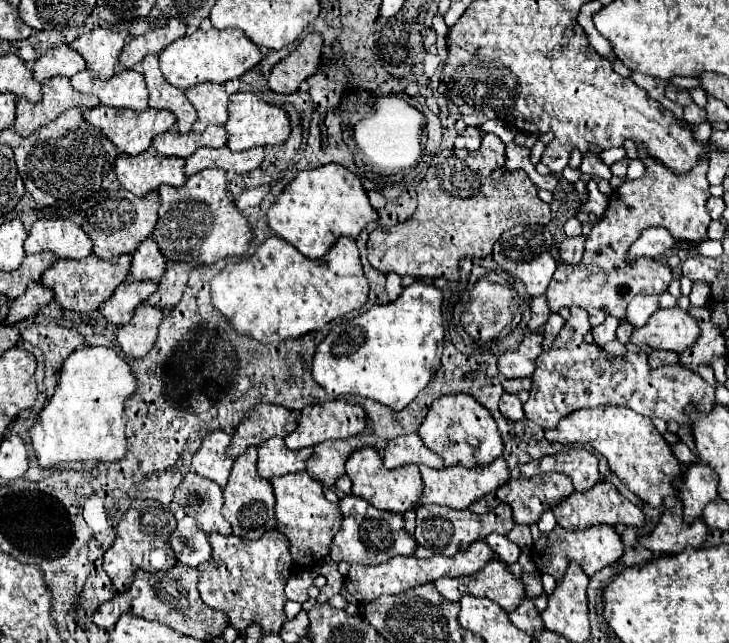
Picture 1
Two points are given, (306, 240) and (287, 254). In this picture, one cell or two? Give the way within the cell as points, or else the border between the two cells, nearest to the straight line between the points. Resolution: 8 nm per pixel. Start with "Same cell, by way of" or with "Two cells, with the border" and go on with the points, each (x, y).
Two cells, with the border (274, 234), (288, 241), (293, 247), (297, 248), (299, 253), (311, 259), (320, 259), (323, 255), (326, 255), (334, 243)

